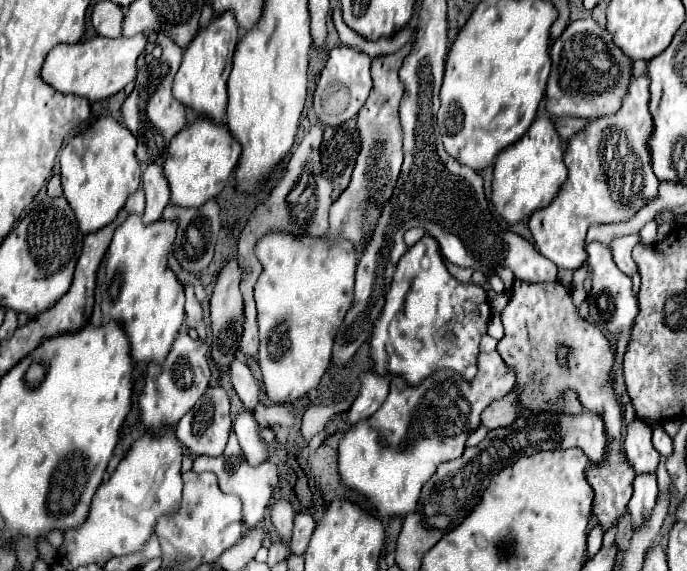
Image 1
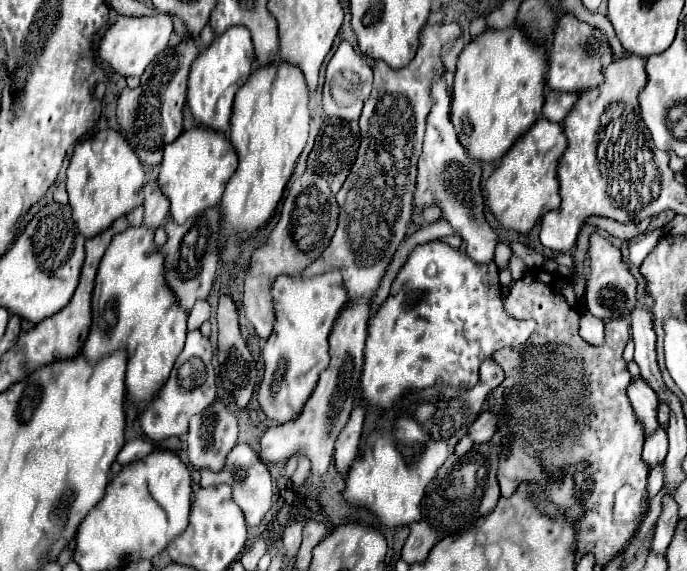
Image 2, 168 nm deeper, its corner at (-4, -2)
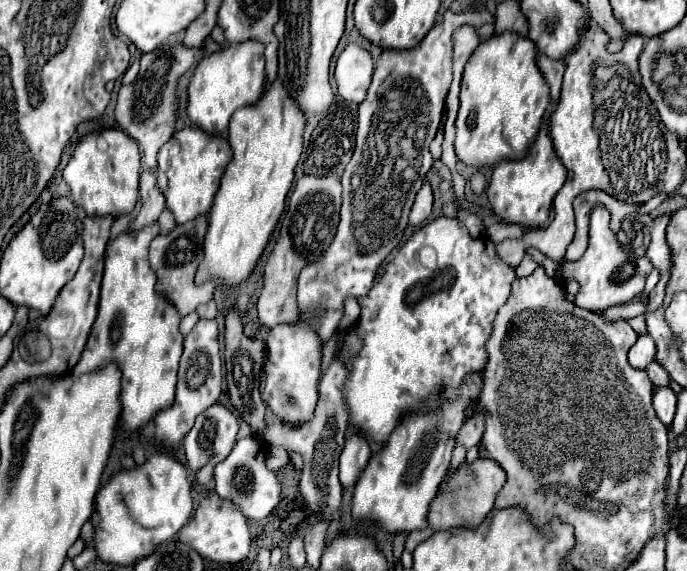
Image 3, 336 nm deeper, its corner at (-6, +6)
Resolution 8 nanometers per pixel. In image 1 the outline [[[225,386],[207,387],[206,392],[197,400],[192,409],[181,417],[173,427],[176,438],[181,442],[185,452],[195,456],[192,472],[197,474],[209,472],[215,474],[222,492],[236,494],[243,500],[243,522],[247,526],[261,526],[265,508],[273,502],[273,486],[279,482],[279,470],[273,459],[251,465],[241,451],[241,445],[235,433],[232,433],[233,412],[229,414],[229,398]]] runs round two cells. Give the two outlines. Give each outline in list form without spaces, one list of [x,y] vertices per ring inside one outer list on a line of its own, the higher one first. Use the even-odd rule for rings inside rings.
[[[225,386],[207,387],[206,392],[197,400],[192,409],[181,417],[173,427],[176,438],[181,442],[185,452],[199,456],[217,457],[223,454],[228,444],[228,437],[232,433],[233,412],[229,414],[229,398]]]
[[[230,433],[223,454],[217,457],[199,456],[195,458],[192,472],[215,474],[222,492],[236,494],[243,500],[243,522],[253,528],[253,526],[261,526],[261,520],[265,516],[265,508],[270,506],[270,501],[273,502],[274,500],[274,496],[271,498],[271,492],[273,492],[273,486],[277,486],[277,482],[279,482],[279,470],[277,470],[277,466],[273,464],[273,461],[271,459],[261,462],[261,464],[251,465],[242,453],[241,445],[235,433]]]

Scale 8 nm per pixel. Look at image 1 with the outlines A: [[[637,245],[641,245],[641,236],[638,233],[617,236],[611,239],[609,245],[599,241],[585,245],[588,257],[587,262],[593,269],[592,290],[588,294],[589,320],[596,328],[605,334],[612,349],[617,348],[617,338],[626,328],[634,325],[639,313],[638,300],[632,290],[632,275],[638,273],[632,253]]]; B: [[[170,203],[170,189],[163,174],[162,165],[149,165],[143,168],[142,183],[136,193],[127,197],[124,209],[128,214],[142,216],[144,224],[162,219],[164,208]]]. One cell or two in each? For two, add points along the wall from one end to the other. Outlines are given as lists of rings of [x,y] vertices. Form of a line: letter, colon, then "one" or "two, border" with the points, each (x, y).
A: two, border (608, 245), (614, 264), (630, 277)
B: two, border (141, 186), (145, 198), (142, 215)

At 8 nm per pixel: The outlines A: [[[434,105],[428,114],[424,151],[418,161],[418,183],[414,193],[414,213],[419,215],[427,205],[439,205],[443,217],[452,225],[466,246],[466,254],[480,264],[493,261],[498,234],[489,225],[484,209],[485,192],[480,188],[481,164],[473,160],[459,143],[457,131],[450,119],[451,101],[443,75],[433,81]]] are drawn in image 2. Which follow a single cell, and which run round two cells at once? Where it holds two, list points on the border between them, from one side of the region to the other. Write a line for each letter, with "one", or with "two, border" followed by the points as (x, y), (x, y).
A: one

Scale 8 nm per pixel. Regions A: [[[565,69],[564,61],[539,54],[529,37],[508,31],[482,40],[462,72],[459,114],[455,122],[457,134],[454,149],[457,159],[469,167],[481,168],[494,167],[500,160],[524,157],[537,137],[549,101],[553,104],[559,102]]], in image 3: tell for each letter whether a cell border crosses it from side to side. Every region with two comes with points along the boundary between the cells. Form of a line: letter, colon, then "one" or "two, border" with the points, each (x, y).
A: two, border (539, 54), (536, 63), (549, 89), (550, 99)

